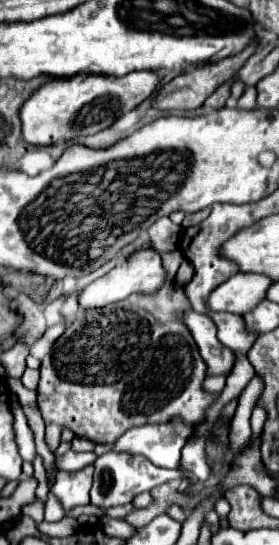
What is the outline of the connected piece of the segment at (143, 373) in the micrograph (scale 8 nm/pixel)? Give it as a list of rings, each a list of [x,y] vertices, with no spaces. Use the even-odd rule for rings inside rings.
[[[163,254],[165,284],[153,294],[133,294],[105,308],[77,312],[75,322],[43,358],[41,380],[37,386],[37,404],[47,426],[45,442],[51,451],[55,452],[60,445],[63,428],[69,428],[77,436],[95,444],[111,444],[133,426],[159,424],[173,416],[181,416],[187,424],[195,426],[203,420],[205,410],[217,400],[219,394],[201,390],[201,382],[205,380],[205,362],[199,356],[191,332],[179,320],[179,314],[185,312],[185,306],[189,304],[187,296],[175,280],[175,272],[181,260],[183,254]]]

